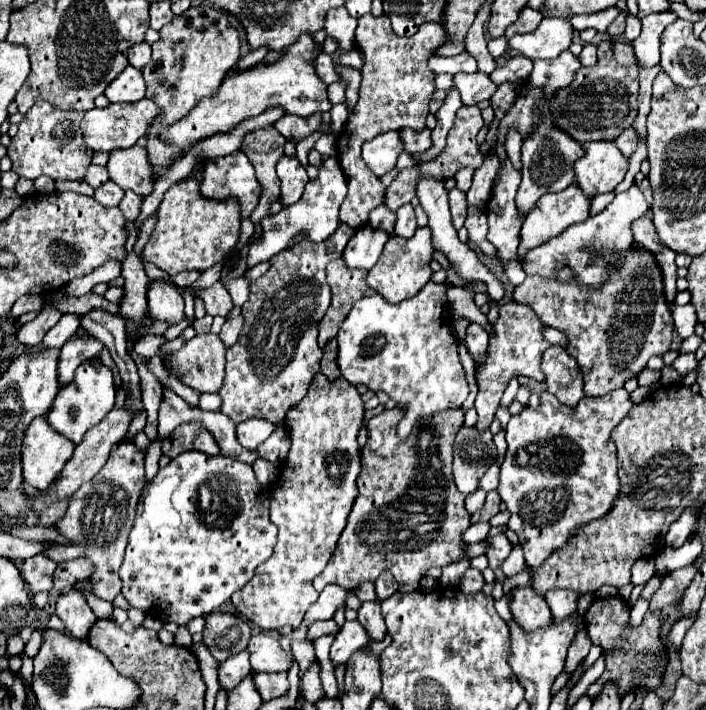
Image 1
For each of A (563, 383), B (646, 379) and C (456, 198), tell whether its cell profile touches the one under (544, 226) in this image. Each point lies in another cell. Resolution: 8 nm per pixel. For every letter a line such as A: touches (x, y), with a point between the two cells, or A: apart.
A: apart
B: apart
C: apart

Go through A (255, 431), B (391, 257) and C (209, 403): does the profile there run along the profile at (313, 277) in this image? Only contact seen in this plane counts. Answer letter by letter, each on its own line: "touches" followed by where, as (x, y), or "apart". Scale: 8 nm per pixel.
A: touches (258, 416)
B: apart
C: touches (220, 400)

